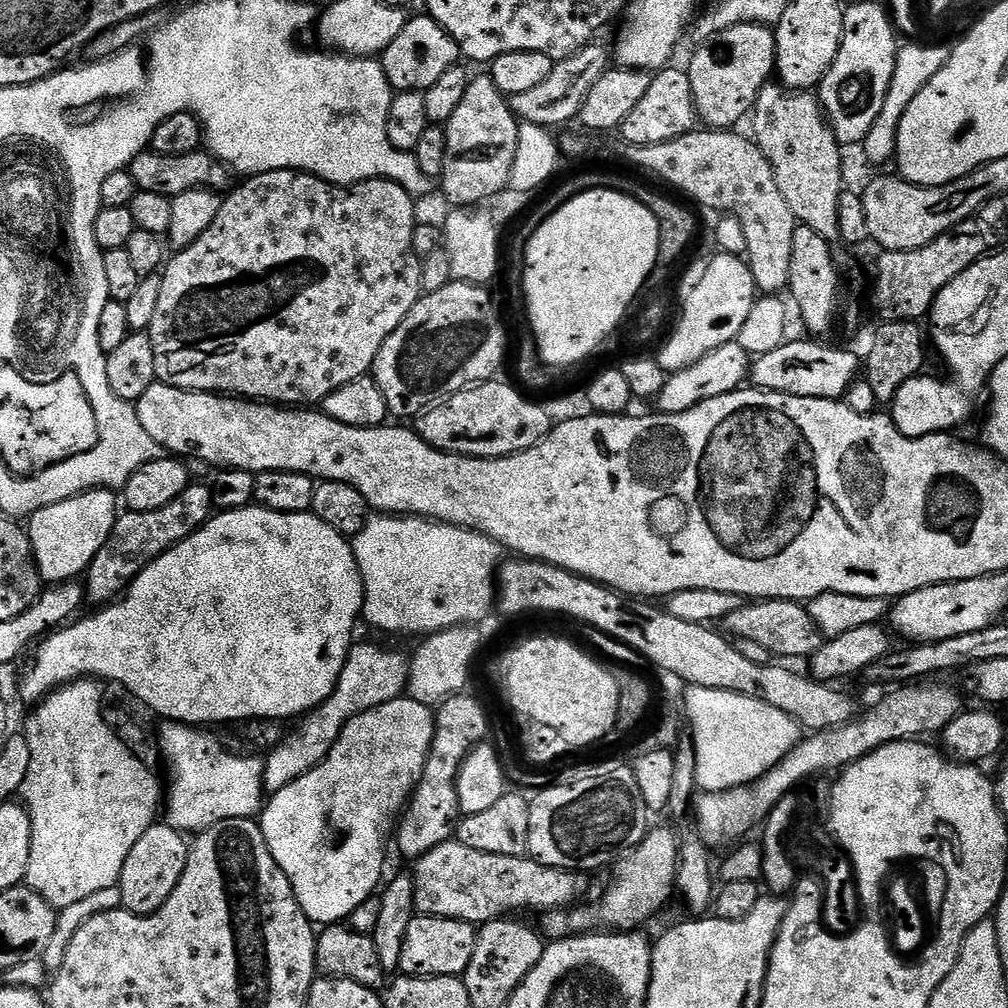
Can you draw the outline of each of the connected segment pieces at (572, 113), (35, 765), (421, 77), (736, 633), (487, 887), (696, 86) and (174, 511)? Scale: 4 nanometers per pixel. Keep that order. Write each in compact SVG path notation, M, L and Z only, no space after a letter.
M593 42L565 60L555 61L550 75L534 90L526 90L526 94L511 97L512 112L525 124L537 124L549 130L556 130L559 124L568 124L579 117L590 90L594 90L594 82L598 82L598 78L602 78L602 74L609 71L609 68L609 49L607 52L600 42Z
M81 678L73 683L63 685L51 692L39 707L29 711L32 713L29 714L28 721L22 727L22 733L30 746L30 768L18 796L24 807L27 808L28 817L32 823L30 862L26 862L24 884L30 890L42 894L42 898L46 898L46 902L57 910L66 906L74 906L74 902L82 902L82 898L90 898L90 894L98 894L98 890L110 890L117 887L120 883L122 865L126 863L130 849L134 847L134 842L138 842L138 838L142 838L142 834L146 834L146 830L151 824L157 823L156 811L159 808L161 811L162 808L162 784L161 781L160 784L156 781L157 773L153 769L147 768L142 762L138 762L138 758L134 758L134 754L130 754L130 750L126 750L122 738L118 738L118 734L114 734L114 730L110 730L110 726L106 726L104 688L105 685L95 678Z
M427 14L413 15L402 28L398 38L386 46L382 63L384 73L390 82L393 93L397 92L425 92L434 82L442 78L451 68L461 63L462 57L458 50L458 42L434 22L434 18Z
M795 600L746 602L742 610L734 610L734 614L726 617L722 624L723 627L728 627L726 632L729 637L737 641L758 642L765 650L770 650L774 658L787 658L789 661L796 660L799 656L811 658L826 639L822 630L818 630L818 622L810 618L807 607Z
M453 838L442 846L430 850L430 854L421 856L415 861L414 898L416 910L422 916L441 916L451 920L464 920L477 926L490 920L498 920L509 914L520 914L523 908L543 914L555 912L558 908L571 908L589 899L588 891L592 884L587 872L567 872L561 868L542 866L528 856L503 856L502 854L482 854L482 850L470 850L470 846L461 844Z
M739 24L711 37L686 64L696 115L709 129L732 130L755 109L758 94L776 70L776 34L766 24Z
M189 483L188 489L174 502L162 506L162 510L150 510L149 512L121 511L116 517L116 525L107 542L94 554L94 562L89 566L83 577L83 585L86 600L92 606L107 606L120 599L146 570L157 560L163 552L168 552L175 546L181 544L187 536L192 536L201 526L207 524L214 515L212 507L212 489L207 483Z

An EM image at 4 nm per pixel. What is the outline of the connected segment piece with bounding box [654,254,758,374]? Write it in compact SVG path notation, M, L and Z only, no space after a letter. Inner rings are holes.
M716 254L716 257L709 262L708 269L701 274L700 281L693 286L692 293L685 298L684 304L682 300L678 319L675 321L670 335L663 344L659 345L657 352L660 353L655 353L654 358L660 363L664 373L671 374L686 370L688 366L694 366L696 362L706 358L706 354L710 354L710 350L718 350L718 346L733 343L739 337L742 326L746 326L746 318L750 318L750 310L756 305L757 299L754 274L750 274L747 259L727 254Z

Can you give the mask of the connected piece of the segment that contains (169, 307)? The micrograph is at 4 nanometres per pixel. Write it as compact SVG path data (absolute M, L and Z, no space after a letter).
M267 172L266 174L258 174L257 176L247 177L243 181L245 184L237 183L221 199L220 209L218 210L218 218L214 218L214 222L210 222L210 230L206 230L206 234L202 234L202 238L198 238L198 242L194 242L188 248L179 249L175 253L176 257L167 261L166 267L163 269L162 275L162 294L158 298L158 310L154 310L154 322L150 329L152 337L152 345L154 346L154 366L156 367L156 379L159 383L169 384L175 388L181 388L187 392L215 392L233 398L243 398L245 400L254 400L266 404L274 404L277 406L320 406L330 394L334 394L334 390L338 390L342 386L346 386L350 382L354 382L360 376L369 375L372 371L372 363L378 358L378 350L382 350L382 342L386 342L386 338L390 338L390 334L394 334L394 330L398 330L398 326L402 326L402 322L406 318L406 314L410 314L410 310L416 305L421 298L422 289L420 286L420 265L421 257L416 255L416 251L412 249L412 239L414 238L414 230L418 223L416 217L417 201L405 188L398 186L394 180L363 180L360 184L332 184L329 180L323 180L317 176L312 176L308 172Z

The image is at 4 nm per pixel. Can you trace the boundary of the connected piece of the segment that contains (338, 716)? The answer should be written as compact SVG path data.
M353 643L348 651L342 674L326 702L322 702L299 721L300 729L283 737L264 760L264 791L271 794L286 790L290 782L298 782L302 774L310 774L334 750L342 730L354 719L373 712L386 702L394 702L405 695L408 687L409 661L396 652L383 652L372 644Z

